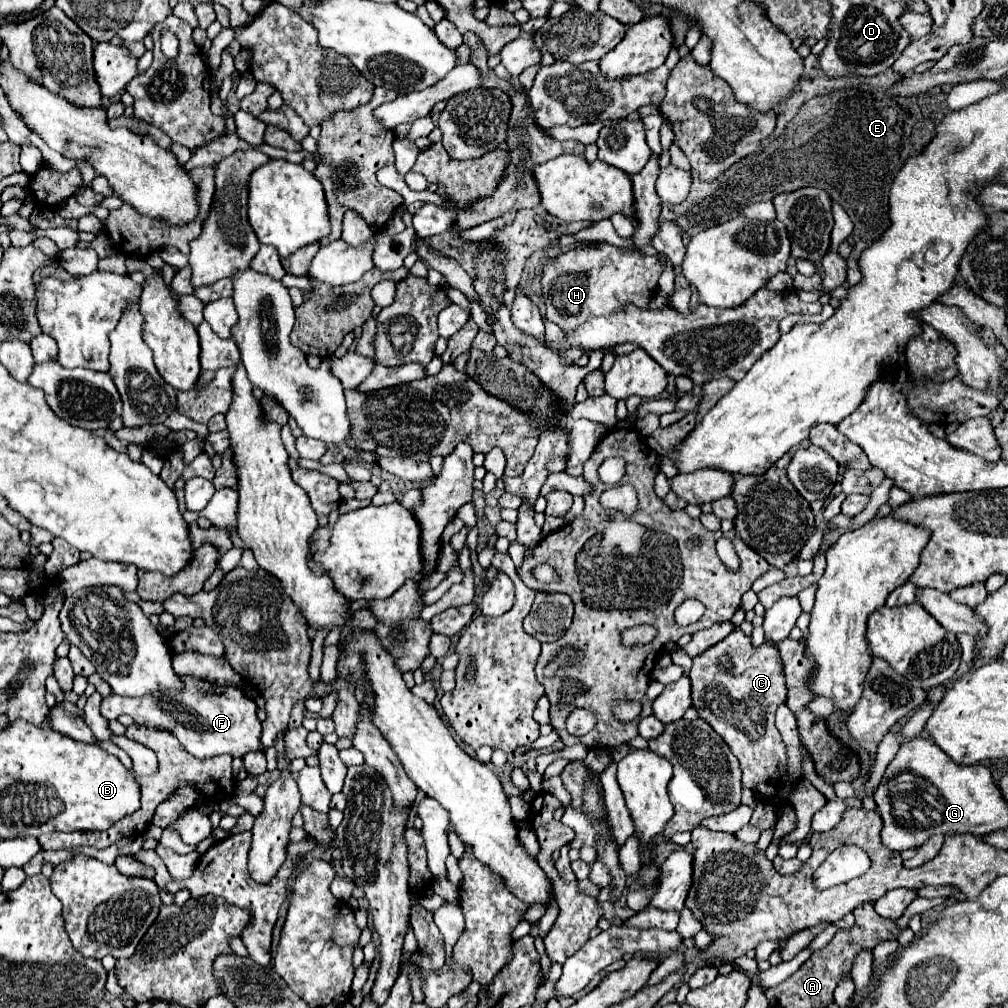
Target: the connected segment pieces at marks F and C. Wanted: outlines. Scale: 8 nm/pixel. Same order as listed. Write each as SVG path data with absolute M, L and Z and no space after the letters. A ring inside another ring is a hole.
M181 676L181 682L183 682L181 690L173 690L173 692L167 690L165 694L155 692L155 694L147 694L141 698L121 698L121 696L111 694L111 696L103 698L103 702L101 702L101 716L105 720L117 720L117 716L128 714L133 716L133 720L137 724L169 730L187 748L187 752L191 752L195 758L201 758L201 760L220 754L229 754L236 758L239 757L239 753L264 751L265 748L261 744L261 722L259 722L257 712L255 712L257 706L239 688L211 684L211 682L195 678L195 676Z
M735 628L725 640L707 648L693 658L689 672L693 708L699 718L705 720L737 756L743 772L743 788L753 790L773 804L789 804L797 814L797 828L787 834L785 842L803 842L811 832L811 818L819 812L827 800L807 780L793 780L787 774L787 754L779 730L775 728L775 712L781 702L787 700L787 686L783 676L783 662L773 644L761 644L755 648L751 636ZM721 656L729 656L733 668L723 672L719 668Z

